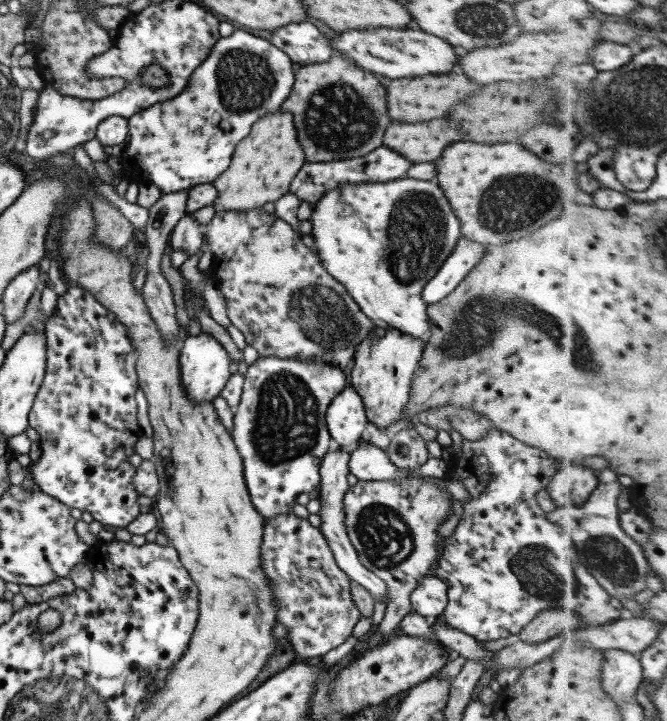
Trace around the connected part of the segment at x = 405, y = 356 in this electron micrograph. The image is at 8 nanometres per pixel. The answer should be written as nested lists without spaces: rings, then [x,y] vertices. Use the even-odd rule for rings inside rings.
[[[373,326],[373,330],[355,348],[352,364],[346,370],[348,384],[361,397],[366,420],[379,431],[396,427],[402,410],[407,406],[411,380],[418,368],[418,360],[424,343],[419,338],[411,338],[395,328]]]

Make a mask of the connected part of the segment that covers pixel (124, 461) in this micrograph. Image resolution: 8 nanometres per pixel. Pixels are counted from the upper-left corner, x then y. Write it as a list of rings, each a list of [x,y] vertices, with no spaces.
[[[68,284],[66,290],[67,292],[65,292],[65,294],[58,296],[53,313],[44,320],[43,335],[45,335],[46,370],[28,414],[28,426],[36,430],[37,434],[39,434],[37,441],[40,446],[40,455],[35,462],[31,462],[25,467],[25,474],[31,474],[33,484],[37,485],[39,491],[57,499],[69,509],[75,508],[79,511],[87,512],[92,516],[92,520],[100,522],[102,525],[107,524],[115,527],[126,527],[129,522],[133,521],[133,519],[140,514],[137,503],[138,494],[137,491],[135,491],[135,487],[133,487],[133,483],[131,483],[135,469],[129,464],[129,456],[135,454],[135,442],[143,436],[143,432],[135,419],[136,405],[133,399],[138,386],[136,373],[134,372],[135,350],[133,350],[131,340],[129,336],[127,336],[127,328],[125,328],[121,322],[115,320],[115,314],[109,313],[103,306],[100,306],[96,300],[93,299],[93,296],[82,288]]]

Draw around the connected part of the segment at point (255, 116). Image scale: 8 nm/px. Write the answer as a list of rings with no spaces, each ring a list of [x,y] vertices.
[[[235,30],[235,32],[226,37],[220,36],[219,40],[211,47],[209,54],[203,59],[203,62],[200,62],[199,66],[191,73],[187,86],[181,93],[171,98],[171,100],[157,102],[153,106],[149,106],[149,108],[145,108],[145,110],[141,110],[133,114],[133,116],[126,118],[128,136],[124,143],[124,148],[119,155],[123,167],[131,165],[131,168],[136,168],[137,172],[143,172],[147,177],[146,180],[157,186],[162,195],[186,190],[198,184],[212,183],[229,166],[235,145],[249,134],[251,125],[256,120],[259,120],[259,118],[263,118],[265,114],[273,114],[273,112],[280,110],[281,103],[287,98],[294,82],[294,73],[291,64],[293,64],[293,61],[282,50],[279,50],[263,38],[249,34],[249,32]]]

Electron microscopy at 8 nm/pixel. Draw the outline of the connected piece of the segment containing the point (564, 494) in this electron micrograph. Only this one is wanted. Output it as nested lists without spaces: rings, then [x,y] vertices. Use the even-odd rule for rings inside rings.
[[[576,464],[557,469],[544,488],[555,508],[577,508],[599,488],[599,472]]]

